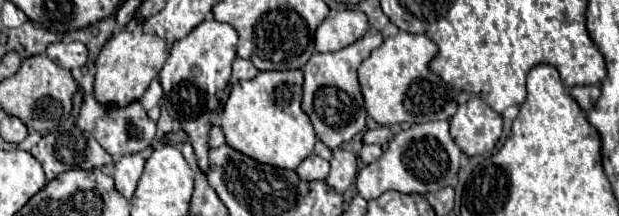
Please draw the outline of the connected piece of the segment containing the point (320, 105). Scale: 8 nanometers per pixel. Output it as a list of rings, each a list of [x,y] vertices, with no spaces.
[[[368,31],[356,43],[332,51],[332,53],[314,53],[310,61],[304,65],[304,101],[302,107],[310,115],[318,139],[324,141],[326,147],[334,149],[344,141],[350,141],[356,133],[366,127],[366,111],[364,97],[360,93],[356,69],[358,65],[384,41],[380,31]]]

